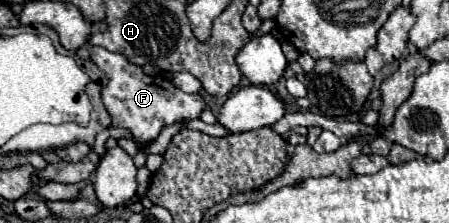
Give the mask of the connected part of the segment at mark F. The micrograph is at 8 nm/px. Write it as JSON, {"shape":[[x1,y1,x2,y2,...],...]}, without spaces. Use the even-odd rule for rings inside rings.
{"shape":[[93,46,89,52,91,60,107,76,107,84,101,88,101,102,111,116,111,126,129,130,139,142,155,140,165,126,171,126,183,118,199,118,201,110,205,108,199,94,185,94,163,76,147,76,139,66,127,62,123,54,113,54,99,46]]}

